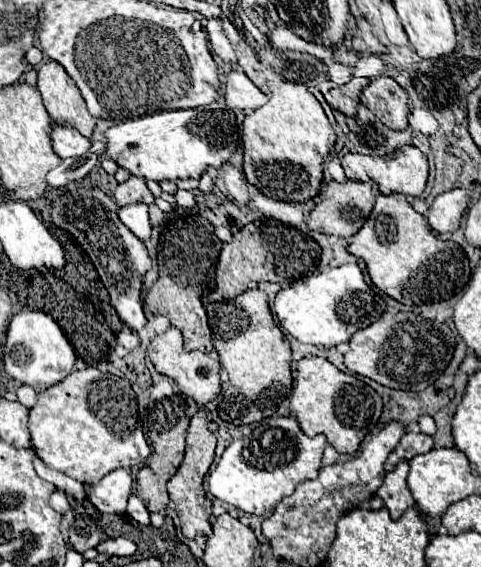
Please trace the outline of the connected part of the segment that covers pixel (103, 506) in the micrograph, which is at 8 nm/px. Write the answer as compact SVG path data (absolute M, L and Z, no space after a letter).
M112 470L98 484L92 484L86 494L98 512L124 514L130 490L132 490L132 478L128 470Z

